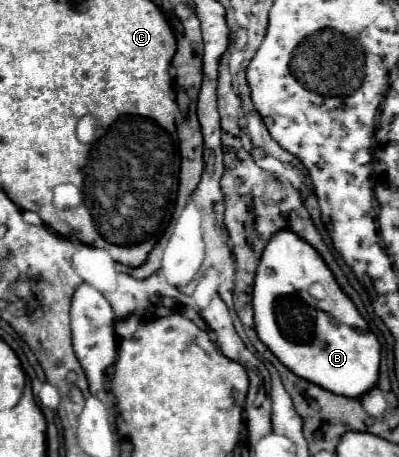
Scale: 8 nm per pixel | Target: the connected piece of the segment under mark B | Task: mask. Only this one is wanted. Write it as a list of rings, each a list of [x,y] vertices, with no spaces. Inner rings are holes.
[[[289,230],[277,232],[259,262],[255,286],[253,286],[253,310],[255,310],[255,330],[259,340],[269,346],[269,350],[299,378],[305,378],[333,394],[341,394],[347,398],[361,398],[371,388],[377,386],[379,380],[379,362],[381,362],[381,346],[375,334],[369,332],[367,322],[359,316],[351,298],[339,288],[331,270],[325,266],[323,258],[317,254],[313,246],[301,240],[297,234]],[[313,284],[321,284],[325,290],[325,298],[315,298],[309,294]]]

